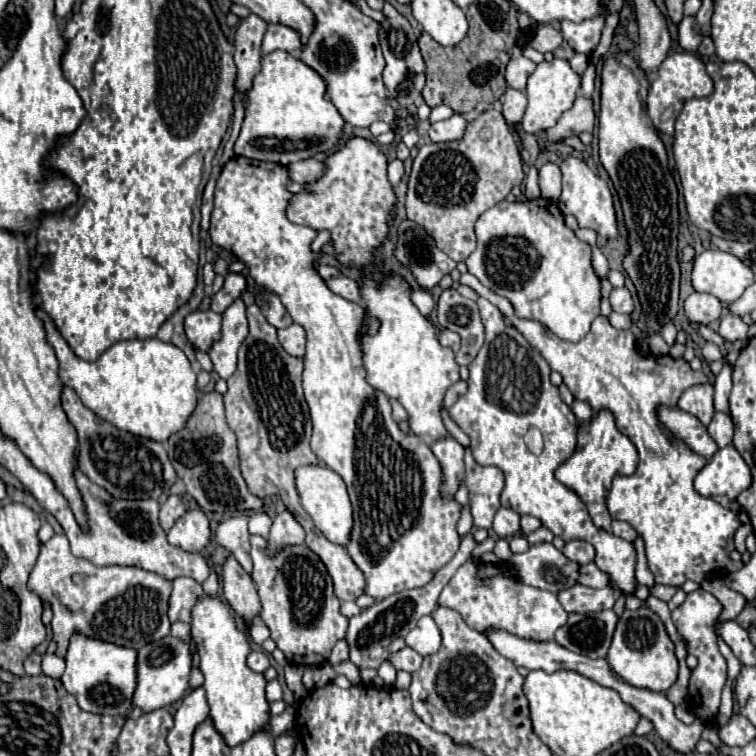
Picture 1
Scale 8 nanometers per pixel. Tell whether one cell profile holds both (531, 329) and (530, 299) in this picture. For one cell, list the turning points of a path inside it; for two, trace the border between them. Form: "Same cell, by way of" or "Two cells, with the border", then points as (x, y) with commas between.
Two cells, with the border (479, 281), (488, 289), (494, 291), (495, 294), (507, 297), (512, 302), (518, 317), (539, 321), (560, 339), (578, 342), (586, 335)

